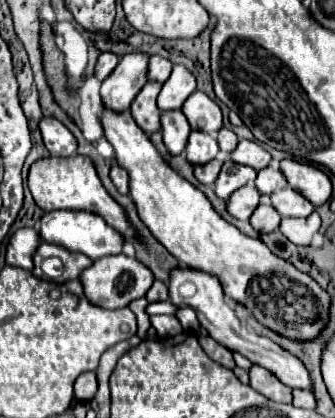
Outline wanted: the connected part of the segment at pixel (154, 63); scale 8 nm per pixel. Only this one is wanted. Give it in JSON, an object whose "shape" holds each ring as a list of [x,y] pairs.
{"shape":[[[151,56],[149,58],[149,68],[147,68],[147,80],[163,84],[169,78],[171,68],[173,68],[173,64],[169,60],[163,60],[161,56]]]}

